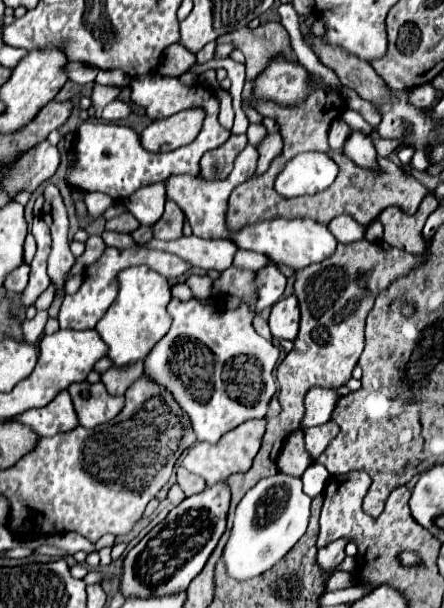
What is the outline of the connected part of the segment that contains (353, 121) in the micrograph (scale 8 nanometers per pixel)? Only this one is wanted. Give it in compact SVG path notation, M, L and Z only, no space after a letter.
M346 109L346 111L342 113L342 119L348 123L350 129L358 129L360 133L368 133L368 135L370 135L370 133L376 131L370 123L366 123L366 121L362 119L360 113L356 113L356 111L352 111L352 109Z

